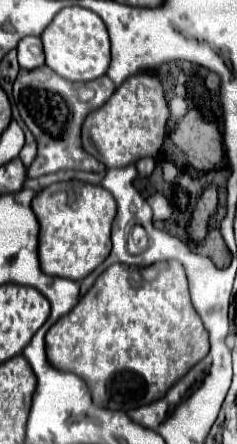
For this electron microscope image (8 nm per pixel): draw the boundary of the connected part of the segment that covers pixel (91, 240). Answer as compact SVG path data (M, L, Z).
M79 180L57 182L37 192L31 208L39 220L39 262L49 276L83 280L111 252L111 222L117 214L115 198L103 188Z

